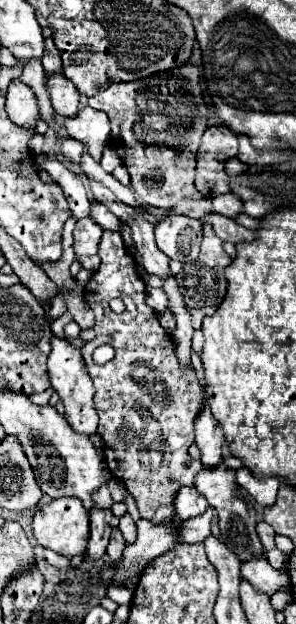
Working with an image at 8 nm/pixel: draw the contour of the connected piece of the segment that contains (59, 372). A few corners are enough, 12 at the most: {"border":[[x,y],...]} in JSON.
{"border":[[53,336],[49,376],[69,426],[95,434],[93,382],[79,348]]}

